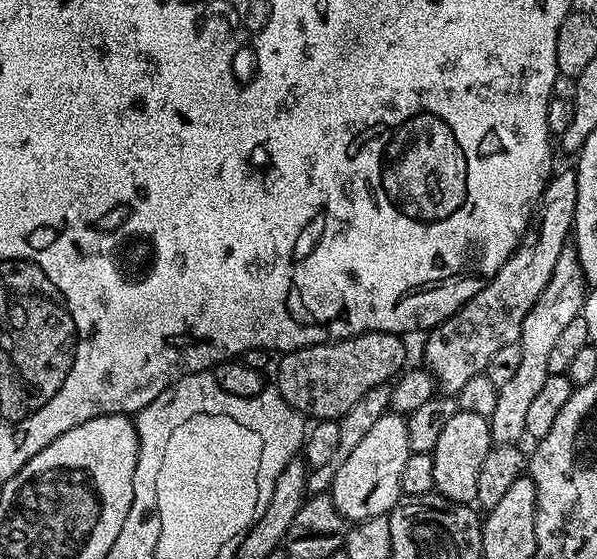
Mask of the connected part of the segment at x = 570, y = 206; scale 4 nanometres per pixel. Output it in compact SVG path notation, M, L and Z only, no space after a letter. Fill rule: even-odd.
M576 170L560 171L543 189L521 244L511 257L507 257L499 273L495 273L491 282L468 299L450 319L428 332L423 363L444 394L456 396L471 377L484 372L498 349L520 340L523 317L531 313L535 301L539 301L539 293L547 289L547 281L551 281L551 273L555 273L555 261L559 261L559 253L570 242L579 197Z

